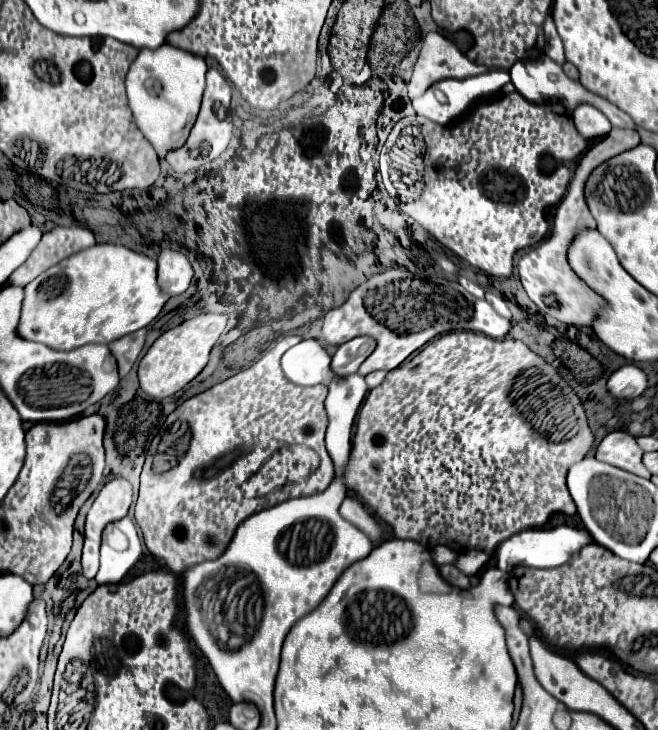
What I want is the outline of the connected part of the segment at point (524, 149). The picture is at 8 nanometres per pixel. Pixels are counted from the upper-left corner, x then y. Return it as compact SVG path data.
M512 92L480 102L446 126L432 124L418 116L400 120L382 146L378 168L388 194L396 200L402 212L412 216L438 242L470 262L474 268L486 270L484 274L488 276L506 278L512 276L514 254L538 244L548 234L550 224L546 210L552 210L562 200L572 176L570 162L580 160L586 150L588 144L576 132L566 110L558 114L548 104L532 104L522 94Z

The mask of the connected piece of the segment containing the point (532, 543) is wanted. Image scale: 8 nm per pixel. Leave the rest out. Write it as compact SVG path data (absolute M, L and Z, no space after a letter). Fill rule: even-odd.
M558 526L550 530L522 530L508 540L504 540L498 548L492 560L496 558L496 564L500 570L512 570L514 566L530 566L530 568L558 568L562 564L568 564L580 548L592 544L592 536L586 530L574 528L574 526Z

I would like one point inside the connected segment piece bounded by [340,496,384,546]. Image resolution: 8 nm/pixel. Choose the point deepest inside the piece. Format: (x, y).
(352, 509)

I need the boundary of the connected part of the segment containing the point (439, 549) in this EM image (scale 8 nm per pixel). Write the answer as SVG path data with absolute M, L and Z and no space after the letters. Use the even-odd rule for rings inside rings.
M436 546L432 548L432 560L436 566L442 566L442 564L454 564L456 562L457 552L450 550L448 546Z

